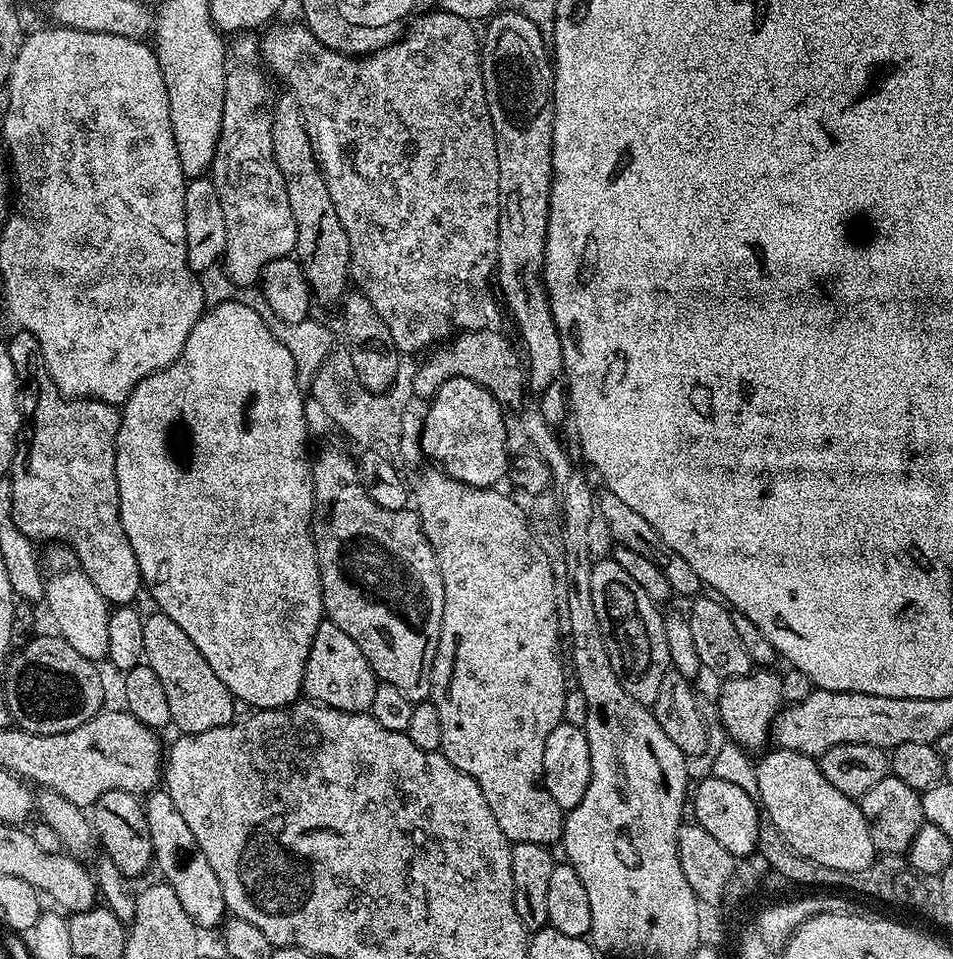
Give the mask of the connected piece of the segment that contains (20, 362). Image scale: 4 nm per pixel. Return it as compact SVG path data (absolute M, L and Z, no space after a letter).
M16 330L8 340L8 353L10 362L14 362L17 381L22 382L22 435L16 445L16 453L12 459L10 469L10 483L12 485L12 506L13 521L17 524L18 530L26 535L33 542L48 540L47 542L59 542L68 545L74 555L78 558L80 569L98 586L98 590L104 595L104 599L112 606L128 606L135 601L136 595L142 591L142 581L140 579L140 567L138 558L134 558L134 550L130 546L130 538L126 538L126 530L122 530L120 521L120 495L118 494L118 478L116 477L116 439L120 429L120 412L117 405L107 404L101 400L74 400L64 396L58 390L58 386L50 378L48 367L44 365L44 359L40 353L38 342L29 332Z

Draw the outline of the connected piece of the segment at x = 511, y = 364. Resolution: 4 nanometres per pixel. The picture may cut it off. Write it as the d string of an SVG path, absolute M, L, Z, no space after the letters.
M489 326L473 332L462 332L433 347L427 353L428 361L410 377L413 393L417 397L431 398L450 378L468 378L470 382L478 382L478 386L486 389L501 406L512 407L512 410L523 409L524 396L526 400L525 361L517 345L512 345L502 333L494 329Z

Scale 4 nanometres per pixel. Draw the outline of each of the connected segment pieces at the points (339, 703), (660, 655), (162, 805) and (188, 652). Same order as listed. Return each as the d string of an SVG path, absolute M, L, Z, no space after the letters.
M321 620L306 658L303 695L307 699L324 704L327 708L337 708L347 712L368 712L370 702L374 702L377 679L372 673L370 662L358 650L354 638L343 630L338 630L331 620Z
M614 558L597 559L593 563L590 586L594 594L594 610L598 613L598 626L602 626L602 638L606 638L610 666L614 666L620 676L626 694L650 706L654 698L658 698L658 685L670 671L661 609Z
M156 790L147 797L144 813L150 826L150 842L155 867L160 867L163 879L178 894L178 902L182 902L182 910L190 914L197 929L219 929L226 920L226 909L222 898L222 886L218 882L218 874L210 870L210 862L206 862L206 854L198 846L194 833L182 814L178 814L178 806L170 798L166 790Z
M159 610L152 616L144 617L142 642L144 660L152 667L154 674L158 674L166 690L166 703L170 705L172 724L180 727L181 733L205 732L233 723L237 705L232 692L224 685L222 678L210 670L210 662L202 658L202 650L190 642L186 630L182 630L174 618Z

